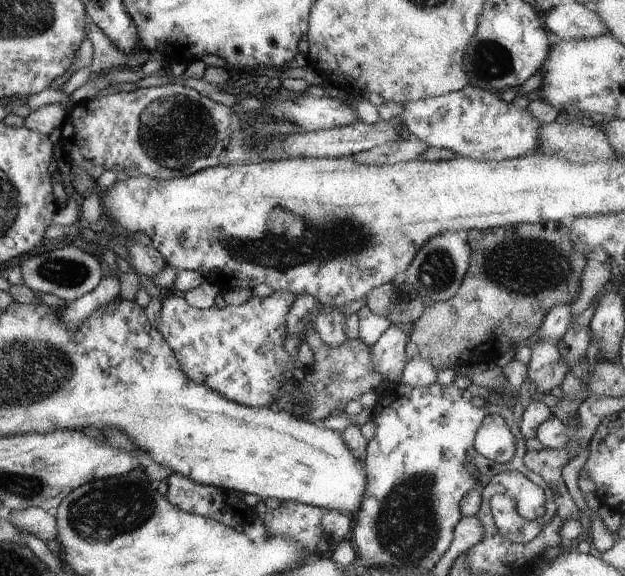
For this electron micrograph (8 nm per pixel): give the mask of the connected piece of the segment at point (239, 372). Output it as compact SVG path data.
M280 290L274 291L268 298L254 296L240 306L218 308L213 305L208 309L196 309L186 303L183 295L176 295L162 302L161 318L157 320L161 322L152 324L152 328L162 334L174 352L178 366L189 380L205 385L230 402L246 407L270 407L276 402L282 384L293 378L295 362L284 350L284 342L288 336L289 311L295 304L296 297L296 294L288 290Z

